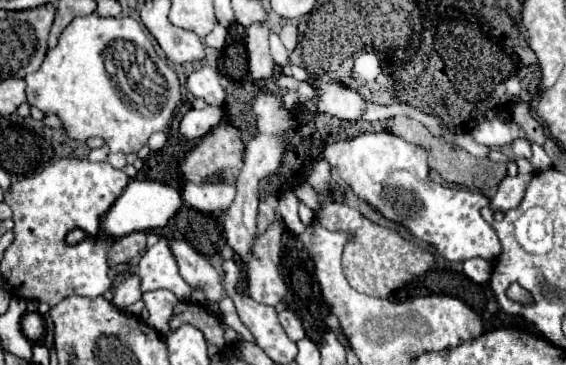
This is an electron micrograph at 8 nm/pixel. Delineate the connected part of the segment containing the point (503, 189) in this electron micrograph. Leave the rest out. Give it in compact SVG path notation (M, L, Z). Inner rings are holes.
M516 159L516 163L518 163L518 175L516 177L506 175L502 179L502 183L498 185L498 191L492 199L492 209L494 211L498 211L498 209L508 211L508 209L518 207L530 179L534 177L534 167L530 165L528 159ZM530 169L532 169L532 175L530 175Z

